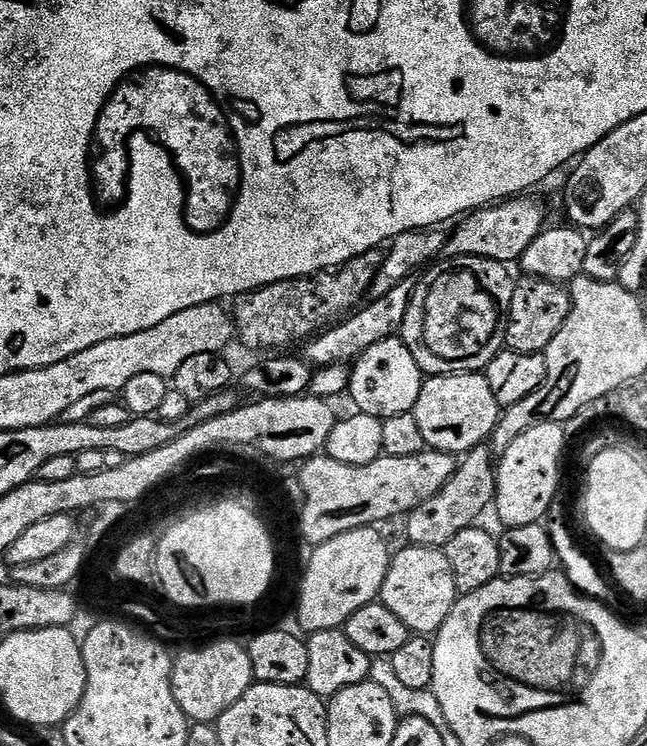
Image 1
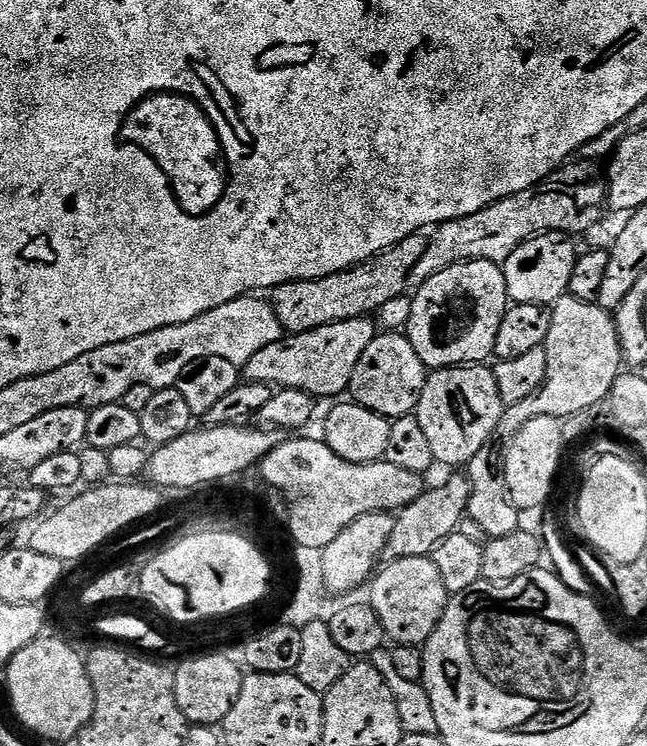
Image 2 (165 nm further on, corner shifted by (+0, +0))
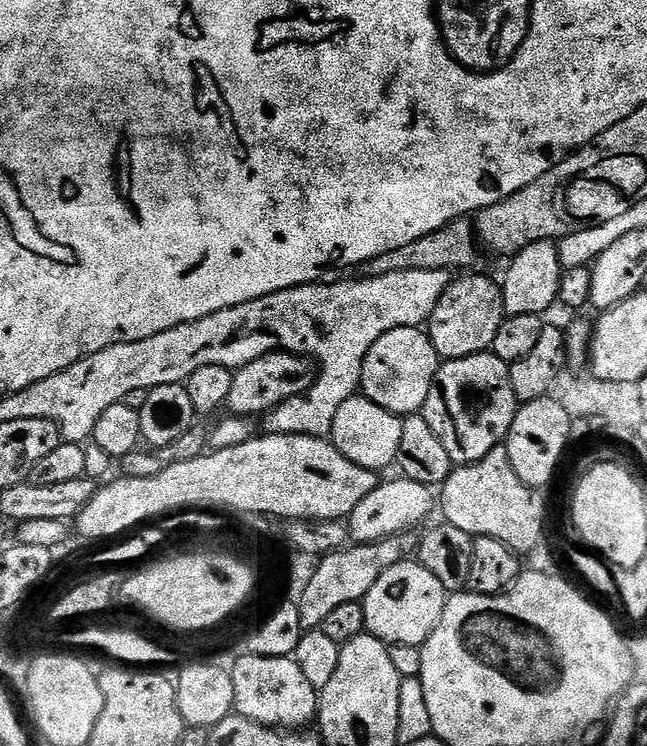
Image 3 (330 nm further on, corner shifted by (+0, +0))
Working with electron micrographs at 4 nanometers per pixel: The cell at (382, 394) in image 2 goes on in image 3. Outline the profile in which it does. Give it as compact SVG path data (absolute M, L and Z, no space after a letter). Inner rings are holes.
M420 328L390 330L382 334L382 338L378 338L378 342L374 342L366 354L360 375L362 395L382 406L382 410L393 412L401 418L419 413L430 394L430 386L441 363L442 358L434 350L427 331Z

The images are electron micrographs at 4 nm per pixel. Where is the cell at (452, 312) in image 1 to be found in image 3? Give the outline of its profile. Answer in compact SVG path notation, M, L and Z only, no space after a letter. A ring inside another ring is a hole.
M460 274L451 281L447 290L438 298L434 314L429 318L426 331L434 350L444 360L457 360L487 352L504 321L504 290L488 276Z

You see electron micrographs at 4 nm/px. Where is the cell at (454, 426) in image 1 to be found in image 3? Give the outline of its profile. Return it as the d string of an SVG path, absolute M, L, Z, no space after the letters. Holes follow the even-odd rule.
M491 351L441 363L422 415L446 446L453 465L478 462L505 443L518 407L514 386L510 386L509 367Z

